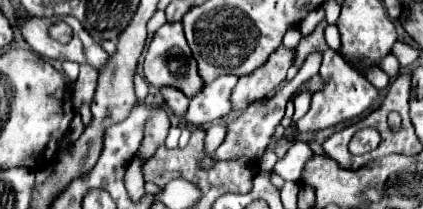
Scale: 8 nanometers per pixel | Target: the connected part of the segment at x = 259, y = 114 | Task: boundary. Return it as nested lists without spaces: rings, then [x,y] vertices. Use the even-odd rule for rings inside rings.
[[[320,51],[310,53],[310,55],[306,57],[304,65],[300,67],[298,75],[296,75],[292,81],[288,81],[274,97],[268,97],[268,99],[264,99],[264,101],[250,103],[240,115],[236,115],[232,121],[228,121],[228,123],[226,123],[226,129],[228,129],[226,139],[224,139],[224,143],[216,149],[214,155],[216,155],[220,161],[236,161],[238,157],[248,157],[252,163],[256,163],[256,161],[264,155],[264,151],[268,149],[275,128],[282,120],[282,117],[284,117],[286,103],[290,101],[290,97],[296,93],[296,89],[298,89],[306,79],[310,79],[310,77],[314,77],[314,75],[318,73],[320,63],[322,63],[322,53],[320,53]]]

